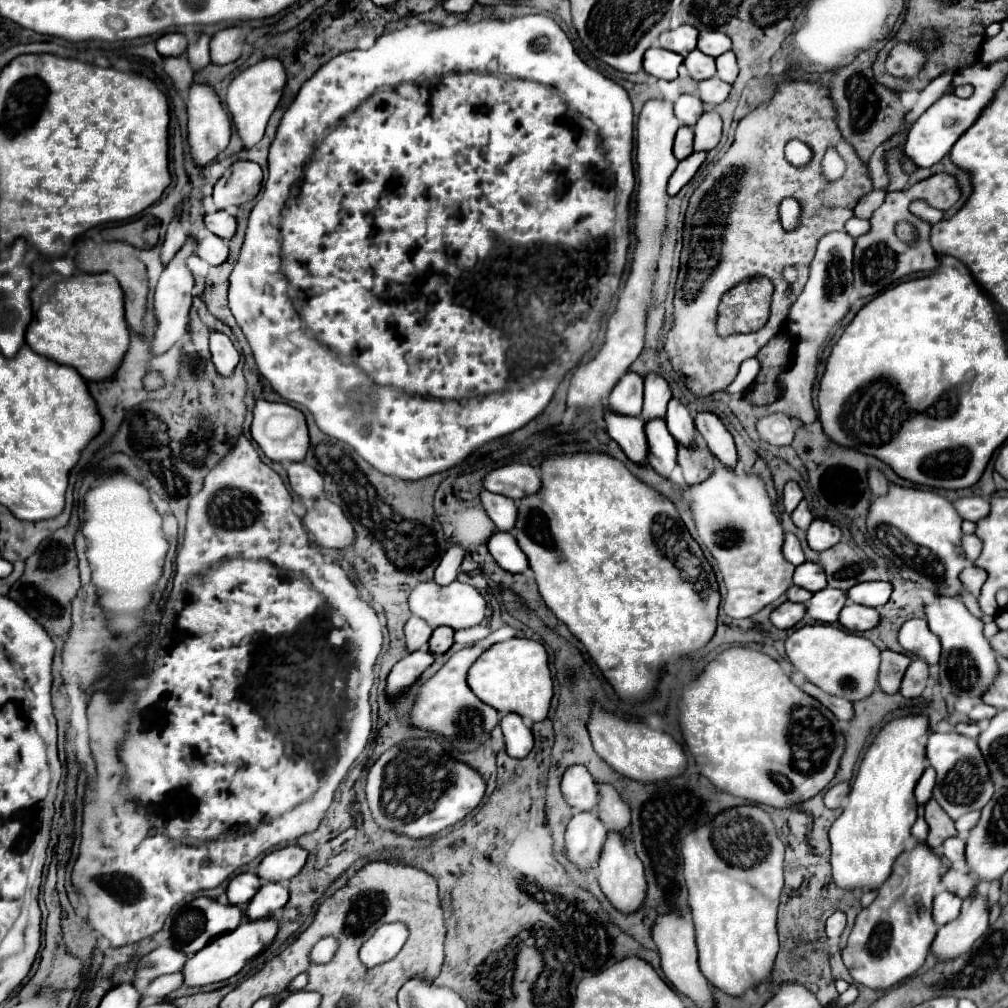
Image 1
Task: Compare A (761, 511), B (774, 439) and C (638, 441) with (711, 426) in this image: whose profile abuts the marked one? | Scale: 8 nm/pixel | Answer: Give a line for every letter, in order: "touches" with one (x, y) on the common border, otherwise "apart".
A: touches (726, 468)
B: apart
C: apart

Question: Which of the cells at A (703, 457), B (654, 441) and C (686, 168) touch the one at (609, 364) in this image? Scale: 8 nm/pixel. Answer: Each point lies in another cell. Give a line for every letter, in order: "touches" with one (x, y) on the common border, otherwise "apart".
A: apart
B: apart
C: touches (668, 179)

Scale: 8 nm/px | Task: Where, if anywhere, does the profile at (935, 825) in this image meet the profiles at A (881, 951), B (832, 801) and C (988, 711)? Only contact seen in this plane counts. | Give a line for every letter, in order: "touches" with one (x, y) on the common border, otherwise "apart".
A: touches (930, 846)
B: apart
C: apart

